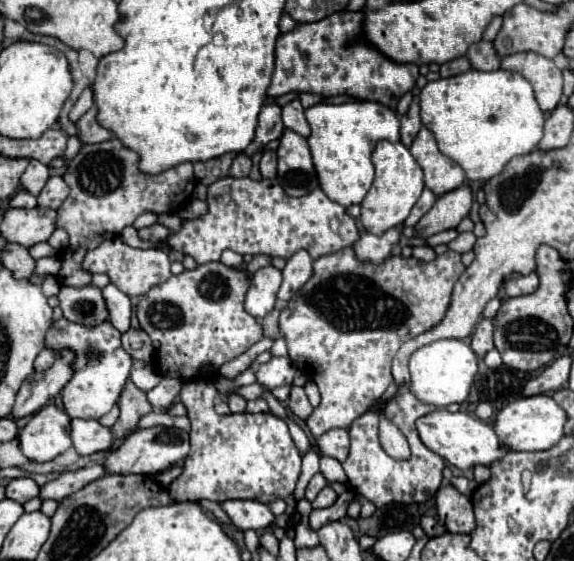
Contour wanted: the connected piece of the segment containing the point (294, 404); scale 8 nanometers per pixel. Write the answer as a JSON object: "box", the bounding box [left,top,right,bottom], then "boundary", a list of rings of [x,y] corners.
{"box":[289,384,313,420],"boundary":[[[291,384],[289,408],[291,408],[291,412],[293,412],[295,416],[299,416],[301,420],[305,420],[305,418],[313,412],[313,408],[311,408],[311,404],[309,404],[309,400],[307,400],[307,394],[305,394],[305,390],[303,390],[301,386]]]}

